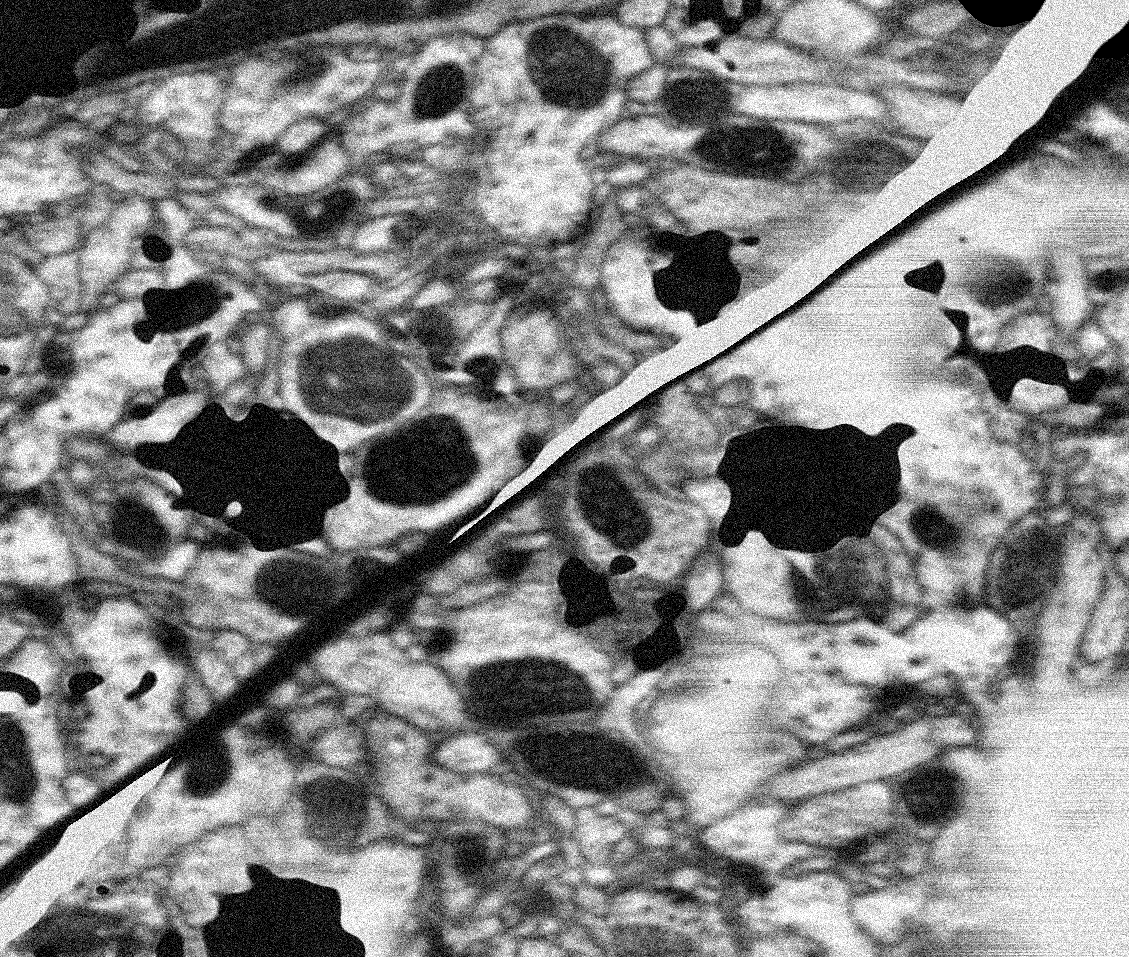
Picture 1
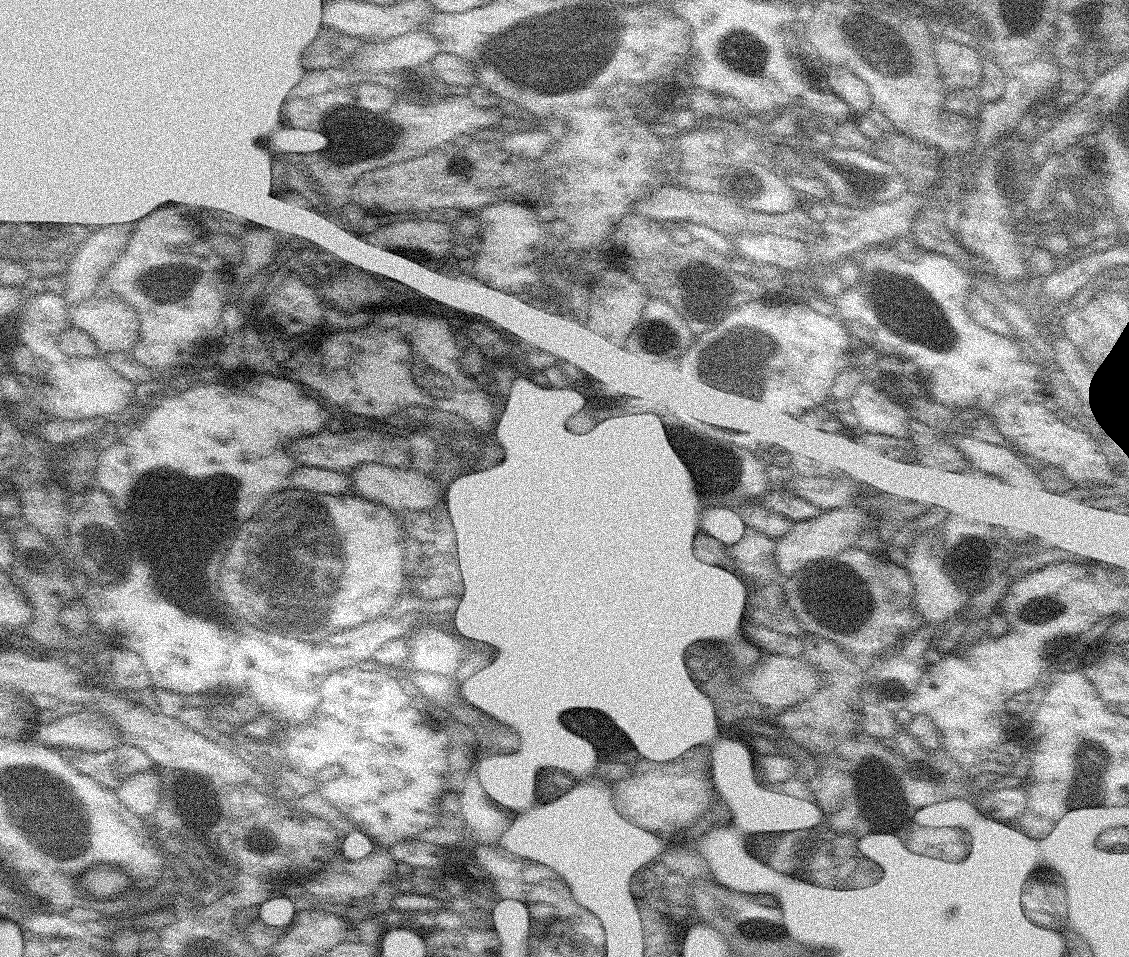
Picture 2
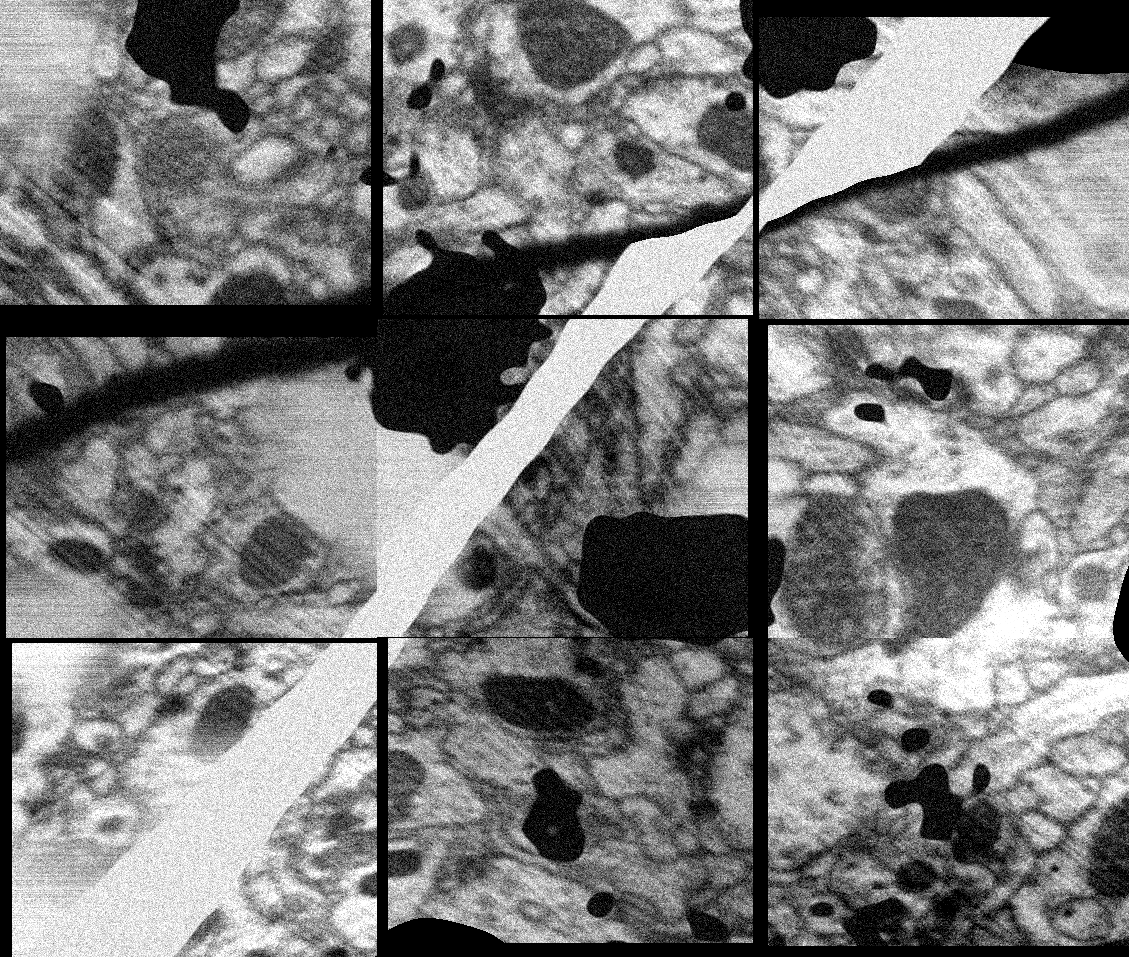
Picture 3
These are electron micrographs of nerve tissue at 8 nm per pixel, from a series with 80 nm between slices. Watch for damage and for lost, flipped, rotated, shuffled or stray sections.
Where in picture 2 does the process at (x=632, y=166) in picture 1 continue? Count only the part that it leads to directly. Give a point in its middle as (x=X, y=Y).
(x=533, y=145)

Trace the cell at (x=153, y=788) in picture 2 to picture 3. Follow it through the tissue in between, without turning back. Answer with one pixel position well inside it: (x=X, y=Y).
(x=1040, y=832)

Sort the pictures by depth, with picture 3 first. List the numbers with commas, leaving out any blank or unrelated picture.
3, 2, 1

